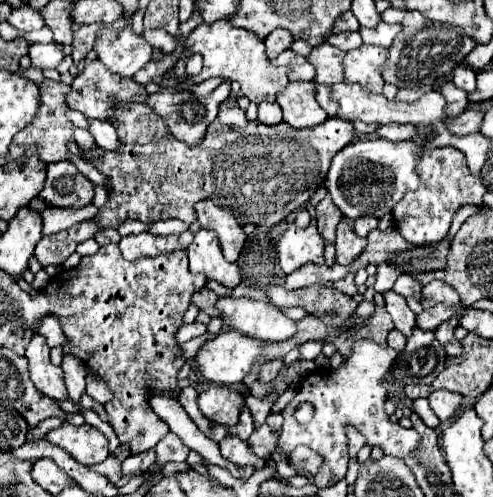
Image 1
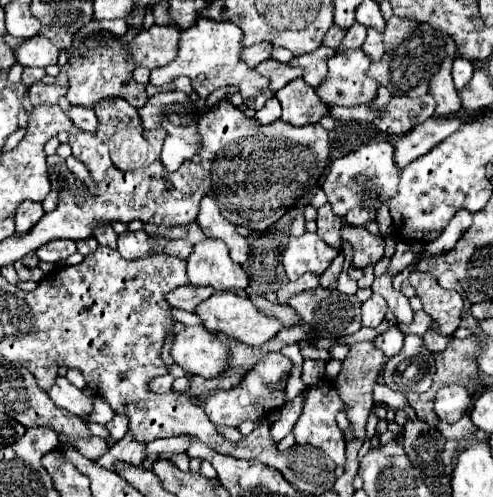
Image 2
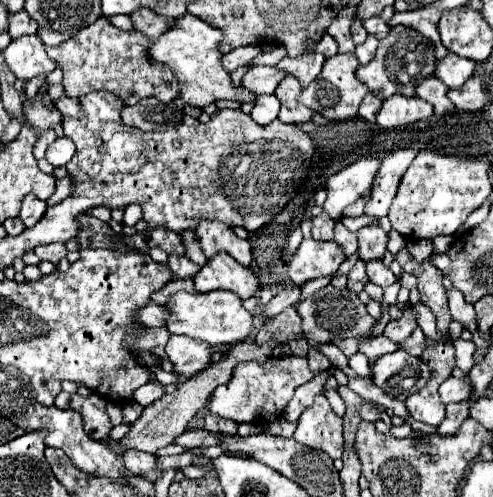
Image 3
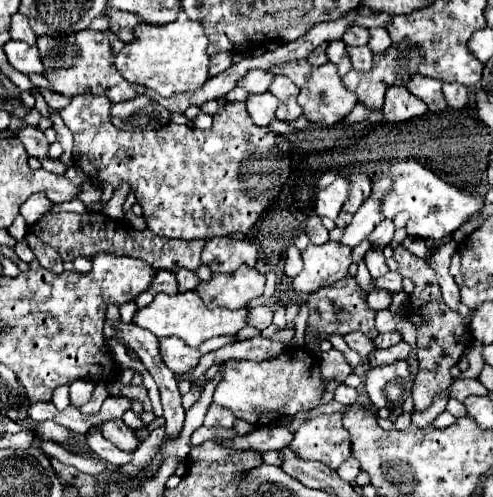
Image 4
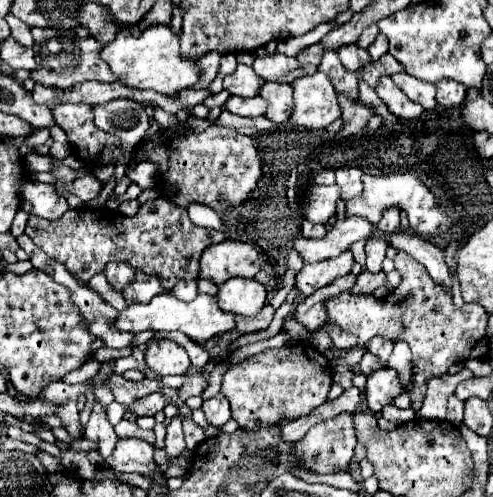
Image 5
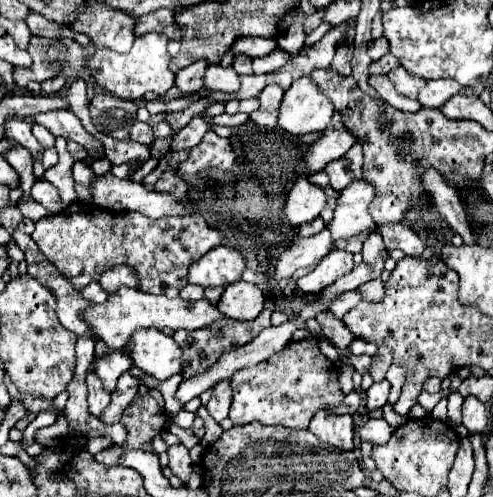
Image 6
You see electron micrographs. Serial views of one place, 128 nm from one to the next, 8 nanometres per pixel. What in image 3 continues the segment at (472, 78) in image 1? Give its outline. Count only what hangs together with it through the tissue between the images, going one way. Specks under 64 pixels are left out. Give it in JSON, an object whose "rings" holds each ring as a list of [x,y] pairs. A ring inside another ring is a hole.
{"rings":[[[448,54],[444,60],[436,62],[434,76],[438,76],[448,88],[460,88],[474,74],[474,68],[476,68],[474,60]]]}

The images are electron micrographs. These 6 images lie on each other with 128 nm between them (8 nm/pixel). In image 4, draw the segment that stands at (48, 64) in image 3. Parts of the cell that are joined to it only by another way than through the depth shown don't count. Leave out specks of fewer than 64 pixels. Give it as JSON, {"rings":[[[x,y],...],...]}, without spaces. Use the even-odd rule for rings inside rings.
{"rings":[[[10,40],[10,42],[4,44],[4,52],[8,56],[8,64],[12,68],[20,70],[22,74],[26,74],[26,76],[30,76],[30,74],[44,74],[42,56],[40,56],[36,46],[28,46],[24,42]],[[49,108],[49,113],[53,123],[53,128],[56,132],[56,141],[59,142],[63,147],[63,155],[61,155],[60,160],[65,164],[66,167],[73,166],[74,162],[72,162],[72,133],[65,126],[57,110]]]}

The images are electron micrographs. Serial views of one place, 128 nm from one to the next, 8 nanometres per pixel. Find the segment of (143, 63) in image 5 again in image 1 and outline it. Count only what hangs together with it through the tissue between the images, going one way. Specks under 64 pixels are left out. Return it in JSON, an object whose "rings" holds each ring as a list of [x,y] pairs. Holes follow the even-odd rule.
{"rings":[[[216,20],[212,24],[200,24],[196,30],[190,32],[190,36],[184,40],[184,46],[192,50],[192,54],[204,56],[204,68],[198,76],[190,78],[190,82],[202,82],[212,76],[220,76],[224,80],[236,80],[242,86],[242,94],[254,102],[276,102],[276,94],[284,90],[288,84],[288,68],[286,66],[274,66],[272,60],[266,54],[264,40],[260,40],[256,34],[236,28],[230,20]]]}

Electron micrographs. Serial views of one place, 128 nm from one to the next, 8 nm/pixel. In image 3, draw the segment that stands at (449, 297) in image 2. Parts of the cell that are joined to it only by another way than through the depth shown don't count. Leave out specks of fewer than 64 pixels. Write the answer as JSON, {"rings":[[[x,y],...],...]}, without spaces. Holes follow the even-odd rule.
{"rings":[[[402,248],[394,260],[398,264],[402,264],[402,268],[410,274],[414,274],[418,278],[418,292],[420,292],[420,302],[426,304],[434,314],[436,314],[436,322],[438,322],[438,330],[442,334],[448,334],[448,326],[452,322],[450,312],[448,312],[448,296],[446,290],[442,286],[442,272],[432,266],[430,260],[418,264],[414,262],[414,258],[410,256],[410,252],[406,248]]]}

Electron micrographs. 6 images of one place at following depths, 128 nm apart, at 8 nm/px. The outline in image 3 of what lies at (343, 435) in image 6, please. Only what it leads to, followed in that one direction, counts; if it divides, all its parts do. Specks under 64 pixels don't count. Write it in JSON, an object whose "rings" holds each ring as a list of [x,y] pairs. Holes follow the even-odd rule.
{"rings":[[[324,392],[298,418],[294,440],[324,450],[332,460],[342,458],[342,418],[334,414]]]}

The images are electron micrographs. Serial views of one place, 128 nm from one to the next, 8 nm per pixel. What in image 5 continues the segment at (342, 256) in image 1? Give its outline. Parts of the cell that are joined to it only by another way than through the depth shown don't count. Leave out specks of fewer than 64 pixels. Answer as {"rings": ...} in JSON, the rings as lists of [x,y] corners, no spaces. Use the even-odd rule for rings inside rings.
{"rings":[[[390,208],[390,210],[384,212],[384,216],[382,216],[382,220],[378,222],[376,230],[378,230],[380,234],[388,236],[388,234],[392,234],[392,232],[398,230],[398,224],[400,224],[400,210],[398,210],[398,208]]]}

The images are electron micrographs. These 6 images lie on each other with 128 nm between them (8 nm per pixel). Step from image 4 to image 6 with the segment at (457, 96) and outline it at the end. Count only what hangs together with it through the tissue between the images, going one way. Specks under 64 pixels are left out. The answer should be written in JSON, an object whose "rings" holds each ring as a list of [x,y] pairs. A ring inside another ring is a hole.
{"rings":[[[430,80],[418,96],[418,102],[426,108],[440,108],[444,106],[452,96],[456,96],[462,90],[460,84],[456,84],[456,80]]]}

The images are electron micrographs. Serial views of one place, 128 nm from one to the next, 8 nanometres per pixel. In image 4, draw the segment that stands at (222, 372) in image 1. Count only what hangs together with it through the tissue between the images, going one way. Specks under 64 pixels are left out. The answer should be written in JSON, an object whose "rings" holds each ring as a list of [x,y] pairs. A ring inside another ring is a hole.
{"rings":[[[170,336],[164,338],[160,344],[160,356],[164,360],[164,364],[174,372],[174,374],[186,374],[190,370],[194,370],[202,358],[198,348],[192,348],[188,344],[184,344],[180,338]]]}

